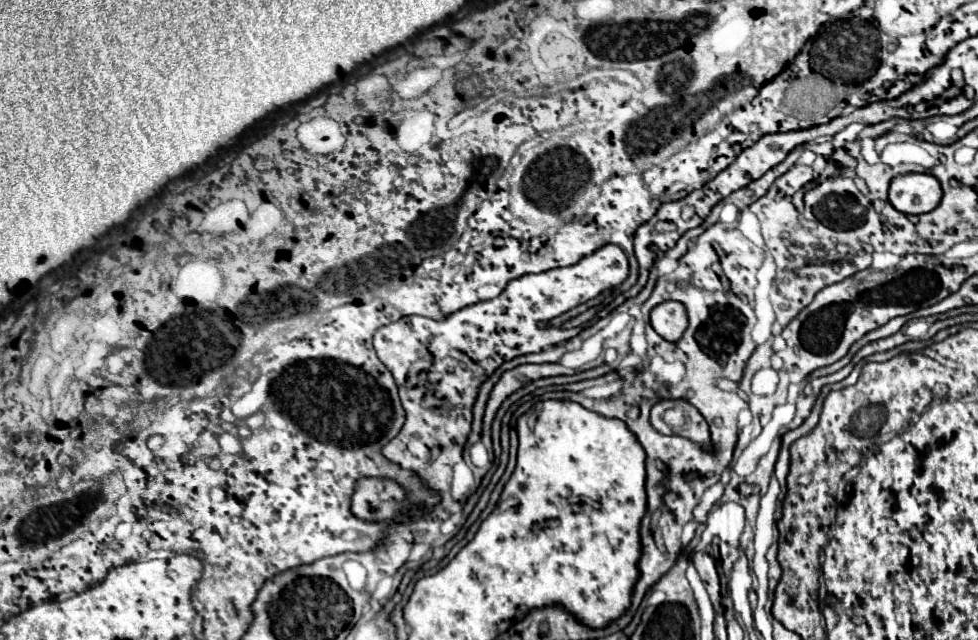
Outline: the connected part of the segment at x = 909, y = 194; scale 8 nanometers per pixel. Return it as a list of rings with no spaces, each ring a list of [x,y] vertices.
[[[907,173],[891,181],[889,201],[903,213],[929,213],[943,197],[939,181],[929,173]]]

